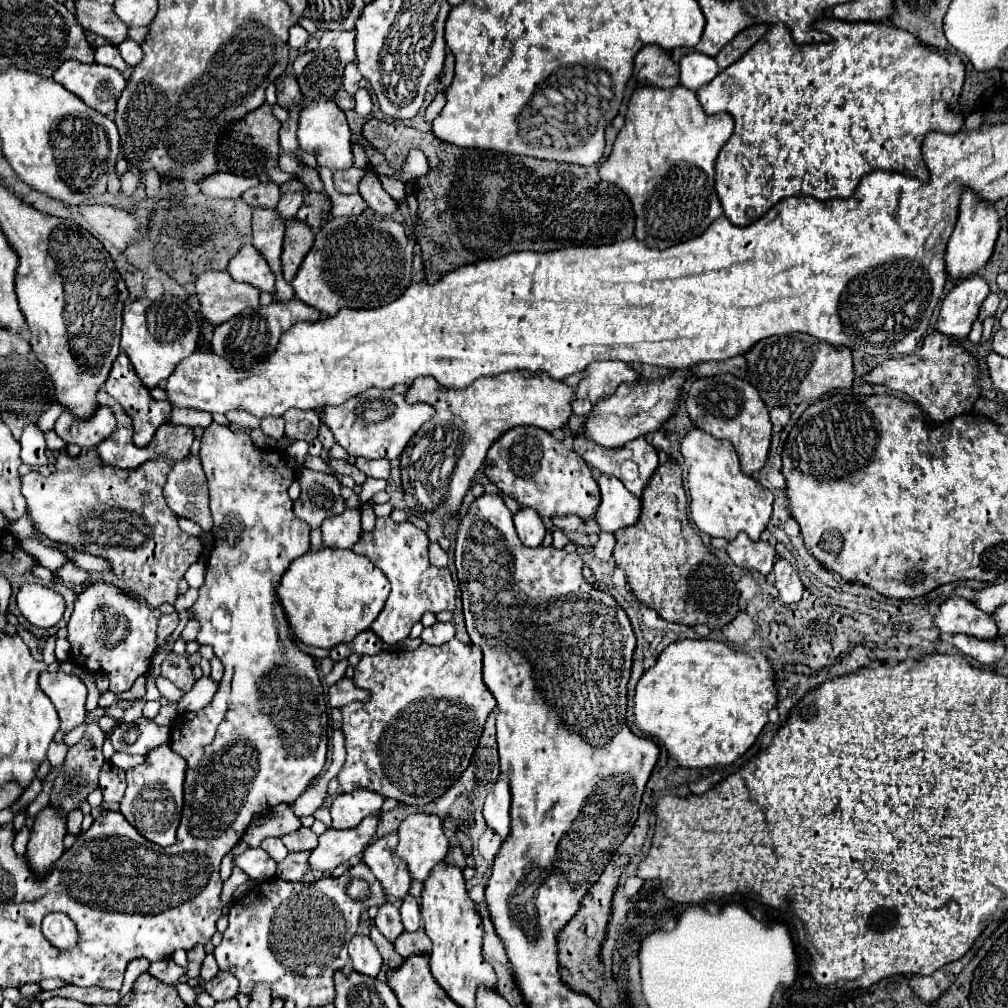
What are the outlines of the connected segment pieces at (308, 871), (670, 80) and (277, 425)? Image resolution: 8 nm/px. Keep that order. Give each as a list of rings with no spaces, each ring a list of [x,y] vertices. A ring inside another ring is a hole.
[[[289,852],[287,858],[277,864],[277,876],[289,882],[315,882],[325,876],[331,876],[329,872],[315,870],[309,864],[309,854],[311,852]]]
[[[647,44],[639,50],[635,56],[635,74],[639,82],[657,84],[659,88],[673,88],[679,84],[679,64],[657,44]]]
[[[263,418],[261,420],[261,430],[273,440],[283,438],[283,418]]]

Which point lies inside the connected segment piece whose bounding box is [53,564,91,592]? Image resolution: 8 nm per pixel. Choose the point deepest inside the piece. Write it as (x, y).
(73, 577)

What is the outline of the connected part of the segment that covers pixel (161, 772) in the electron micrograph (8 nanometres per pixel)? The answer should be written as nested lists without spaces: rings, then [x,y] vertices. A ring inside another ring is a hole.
[[[169,742],[163,748],[147,754],[147,764],[133,768],[127,772],[127,790],[123,800],[119,802],[119,812],[135,826],[135,830],[153,844],[159,846],[173,846],[175,832],[181,820],[183,808],[183,774],[185,774],[185,760],[175,756]]]

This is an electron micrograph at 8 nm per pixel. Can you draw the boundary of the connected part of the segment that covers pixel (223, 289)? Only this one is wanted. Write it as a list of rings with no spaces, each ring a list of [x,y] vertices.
[[[203,272],[195,282],[199,314],[211,326],[223,324],[245,308],[259,308],[259,290],[245,282],[235,282],[227,272]]]

